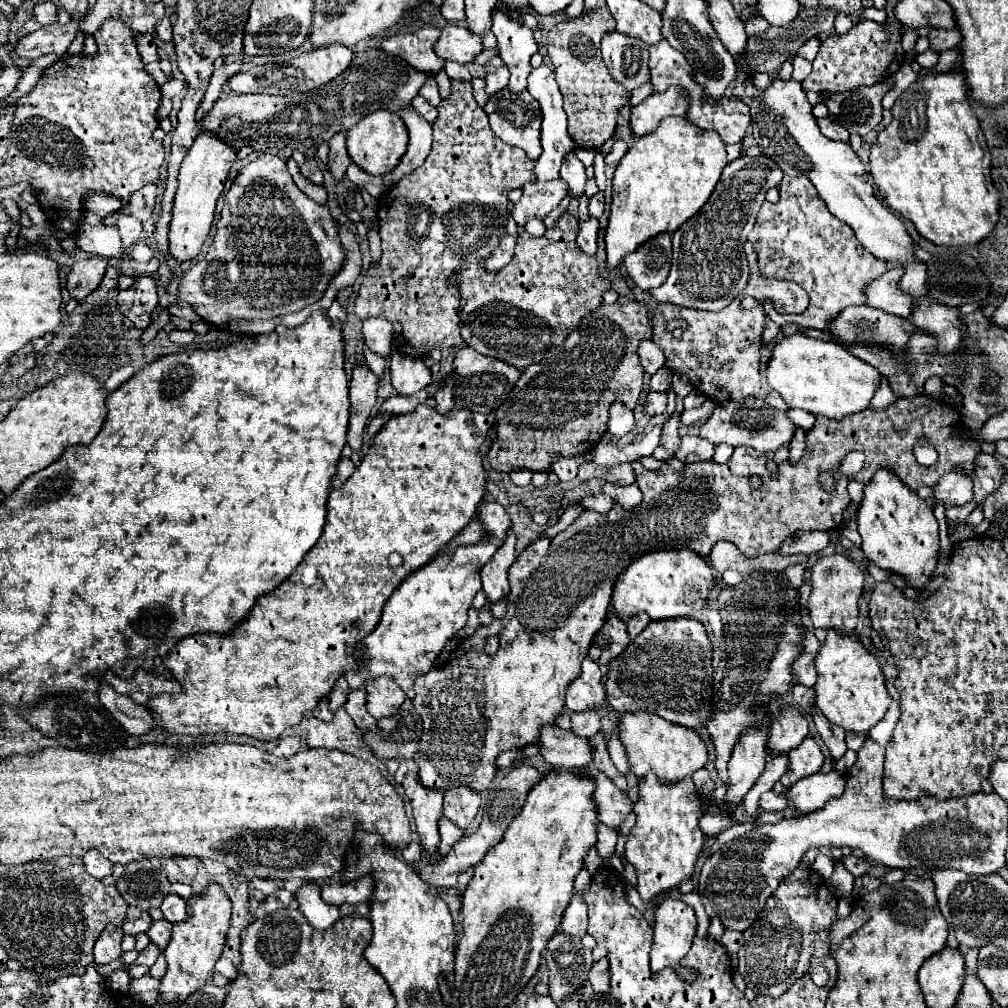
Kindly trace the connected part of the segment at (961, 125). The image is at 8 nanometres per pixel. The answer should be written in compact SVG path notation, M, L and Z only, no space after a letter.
M959 72L919 78L897 98L891 112L893 122L879 132L879 146L873 146L869 156L869 170L879 194L883 194L883 202L911 220L917 232L937 246L977 246L999 220L999 192L991 180L991 154L985 136L967 100L965 78Z

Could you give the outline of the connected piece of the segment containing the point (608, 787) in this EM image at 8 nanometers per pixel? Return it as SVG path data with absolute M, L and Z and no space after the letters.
M589 766L587 770L583 770L583 774L595 778L597 782L595 802L599 808L599 822L603 822L613 830L619 830L625 818L633 812L633 800L629 798L627 792L619 790L607 774L599 772L595 766Z

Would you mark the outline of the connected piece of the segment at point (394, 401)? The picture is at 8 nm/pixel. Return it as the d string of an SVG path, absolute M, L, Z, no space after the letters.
M421 392L419 394L413 394L413 396L391 396L387 398L383 404L381 404L381 410L383 412L391 412L391 414L405 414L405 412L413 412L417 408L417 404L425 402L427 394L423 396Z

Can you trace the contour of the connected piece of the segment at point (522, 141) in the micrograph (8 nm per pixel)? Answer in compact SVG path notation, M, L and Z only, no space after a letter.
M505 88L505 90L493 94L483 110L489 116L489 124L491 124L491 130L495 132L495 136L499 136L505 144L525 150L529 160L533 160L533 162L539 160L539 156L543 152L543 148L541 148L541 108L539 108L537 100L533 100L533 96L529 96L527 90L513 94Z

